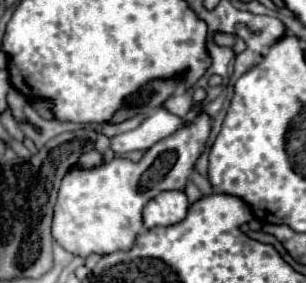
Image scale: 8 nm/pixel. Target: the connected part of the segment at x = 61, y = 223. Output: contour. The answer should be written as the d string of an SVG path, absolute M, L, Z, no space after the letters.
M200 114L172 136L156 142L138 164L126 158L114 158L92 170L70 168L62 180L58 206L54 208L52 234L58 244L80 258L128 250L140 234L142 208L162 190L184 190L208 134L210 118Z

